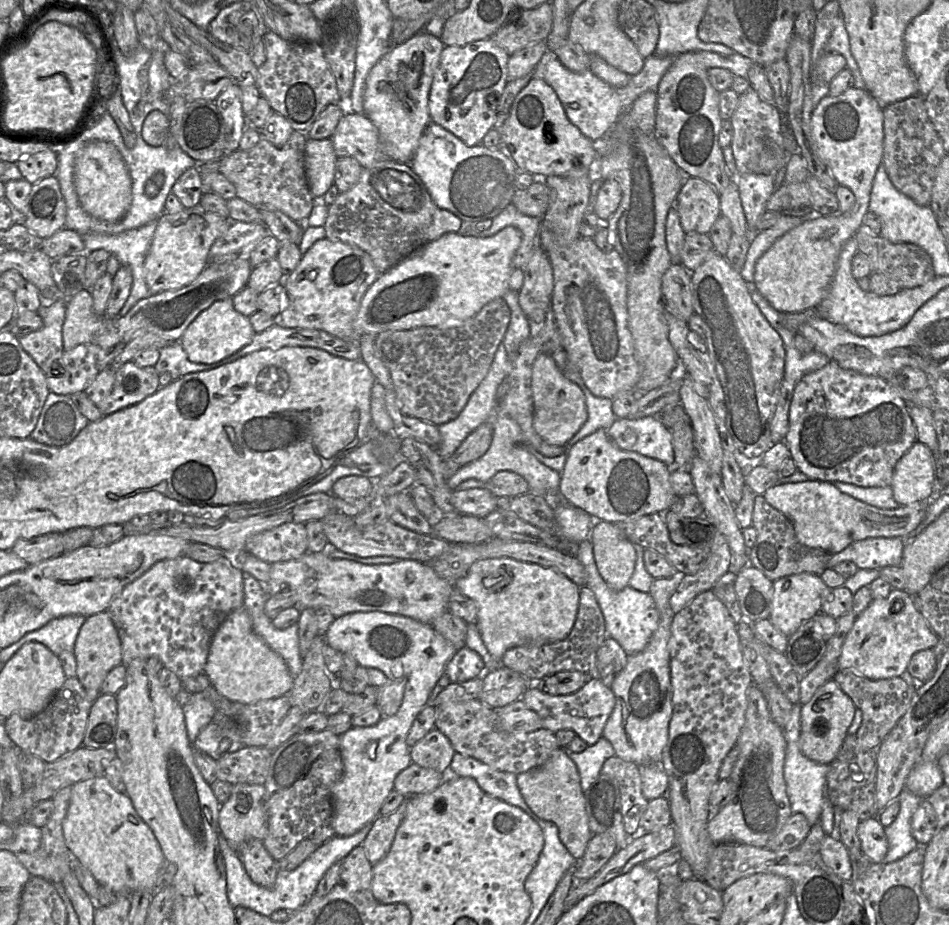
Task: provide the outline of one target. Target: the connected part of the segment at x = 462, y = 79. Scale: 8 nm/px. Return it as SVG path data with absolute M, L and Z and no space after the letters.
M491 38L465 46L445 46L429 93L431 122L450 131L469 147L481 144L496 121L497 107L508 82L509 57Z

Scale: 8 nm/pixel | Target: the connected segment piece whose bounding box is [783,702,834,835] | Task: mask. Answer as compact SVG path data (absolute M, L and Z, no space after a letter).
M793 704L791 717L785 731L786 751L784 762L784 780L792 813L802 813L810 826L820 823L826 835L833 832L833 805L827 796L826 776L830 764L821 764L807 758L799 748L801 733L800 723L801 704Z

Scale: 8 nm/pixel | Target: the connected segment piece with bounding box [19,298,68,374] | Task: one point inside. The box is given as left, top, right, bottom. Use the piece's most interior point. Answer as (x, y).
(45, 346)

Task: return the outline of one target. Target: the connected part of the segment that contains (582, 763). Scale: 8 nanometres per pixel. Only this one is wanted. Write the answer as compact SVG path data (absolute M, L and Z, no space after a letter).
M601 737L595 744L588 745L581 753L564 750L577 767L583 793L586 793L599 777L604 762L615 755L613 746L604 737Z

